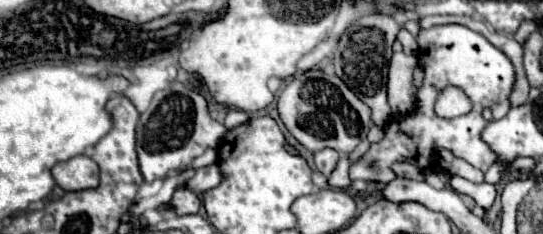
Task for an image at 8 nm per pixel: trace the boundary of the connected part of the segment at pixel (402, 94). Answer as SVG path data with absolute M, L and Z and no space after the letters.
M393 53L393 59L389 63L387 93L389 105L395 115L409 115L415 109L415 93L413 93L415 67L417 67L415 55Z

